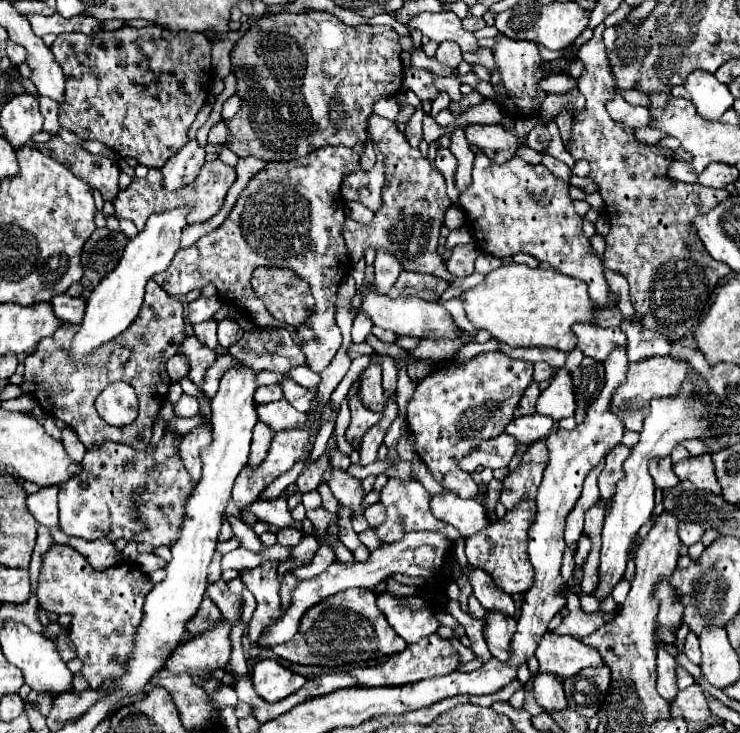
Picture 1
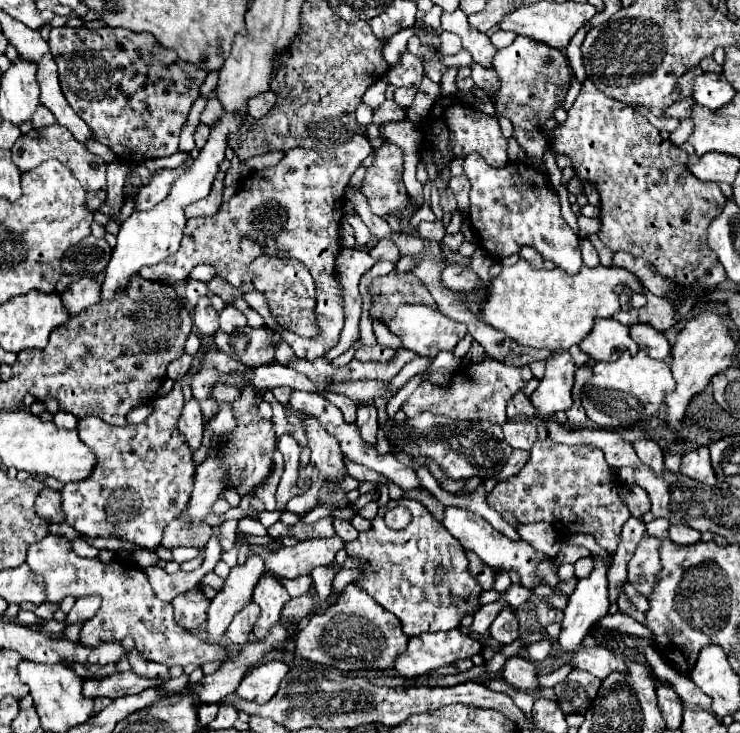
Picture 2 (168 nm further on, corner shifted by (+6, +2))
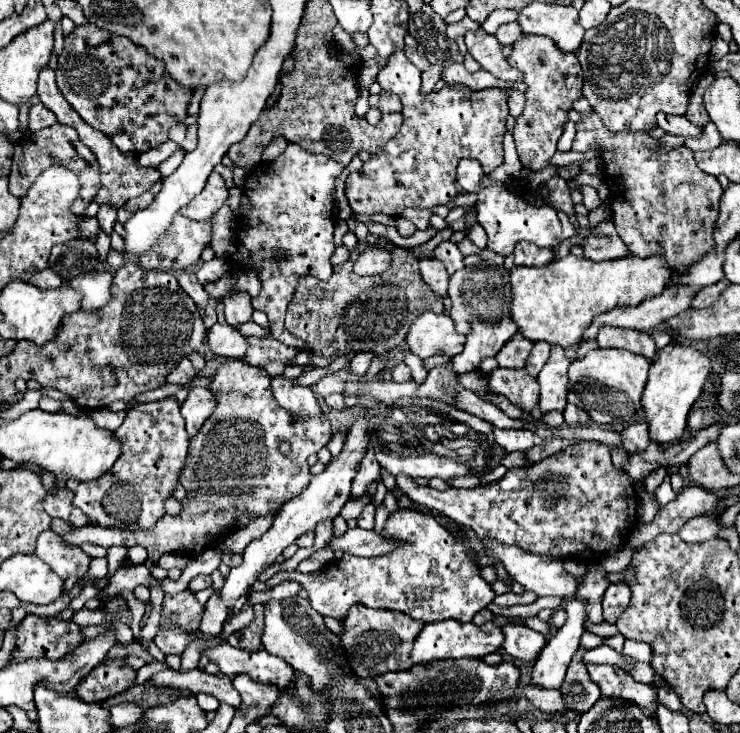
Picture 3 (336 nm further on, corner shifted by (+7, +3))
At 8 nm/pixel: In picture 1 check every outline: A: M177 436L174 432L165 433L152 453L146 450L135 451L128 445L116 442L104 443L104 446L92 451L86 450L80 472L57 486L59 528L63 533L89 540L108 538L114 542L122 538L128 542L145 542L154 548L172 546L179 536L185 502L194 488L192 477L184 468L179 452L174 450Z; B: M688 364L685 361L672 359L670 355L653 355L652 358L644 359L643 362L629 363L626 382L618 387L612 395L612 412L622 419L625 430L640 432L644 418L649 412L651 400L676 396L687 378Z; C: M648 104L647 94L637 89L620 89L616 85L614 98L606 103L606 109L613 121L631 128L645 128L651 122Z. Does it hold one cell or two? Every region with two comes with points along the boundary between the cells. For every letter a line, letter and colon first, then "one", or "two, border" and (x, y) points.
A: one
B: one
C: two, border (615, 94), (620, 94), (632, 104), (646, 106)

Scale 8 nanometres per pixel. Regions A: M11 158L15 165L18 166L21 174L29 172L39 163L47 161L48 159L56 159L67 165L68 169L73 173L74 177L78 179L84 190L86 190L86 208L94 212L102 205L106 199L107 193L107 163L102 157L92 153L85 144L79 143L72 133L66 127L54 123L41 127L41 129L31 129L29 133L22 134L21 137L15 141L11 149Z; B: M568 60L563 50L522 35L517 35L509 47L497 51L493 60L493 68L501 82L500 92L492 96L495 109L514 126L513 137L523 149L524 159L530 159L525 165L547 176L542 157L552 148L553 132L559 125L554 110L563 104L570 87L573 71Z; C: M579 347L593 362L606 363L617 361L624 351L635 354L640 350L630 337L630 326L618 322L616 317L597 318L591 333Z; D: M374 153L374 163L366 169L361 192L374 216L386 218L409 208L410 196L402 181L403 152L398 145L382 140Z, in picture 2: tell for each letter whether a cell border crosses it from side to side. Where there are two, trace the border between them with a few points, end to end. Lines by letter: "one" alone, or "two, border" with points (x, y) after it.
A: one
B: one
C: one
D: one

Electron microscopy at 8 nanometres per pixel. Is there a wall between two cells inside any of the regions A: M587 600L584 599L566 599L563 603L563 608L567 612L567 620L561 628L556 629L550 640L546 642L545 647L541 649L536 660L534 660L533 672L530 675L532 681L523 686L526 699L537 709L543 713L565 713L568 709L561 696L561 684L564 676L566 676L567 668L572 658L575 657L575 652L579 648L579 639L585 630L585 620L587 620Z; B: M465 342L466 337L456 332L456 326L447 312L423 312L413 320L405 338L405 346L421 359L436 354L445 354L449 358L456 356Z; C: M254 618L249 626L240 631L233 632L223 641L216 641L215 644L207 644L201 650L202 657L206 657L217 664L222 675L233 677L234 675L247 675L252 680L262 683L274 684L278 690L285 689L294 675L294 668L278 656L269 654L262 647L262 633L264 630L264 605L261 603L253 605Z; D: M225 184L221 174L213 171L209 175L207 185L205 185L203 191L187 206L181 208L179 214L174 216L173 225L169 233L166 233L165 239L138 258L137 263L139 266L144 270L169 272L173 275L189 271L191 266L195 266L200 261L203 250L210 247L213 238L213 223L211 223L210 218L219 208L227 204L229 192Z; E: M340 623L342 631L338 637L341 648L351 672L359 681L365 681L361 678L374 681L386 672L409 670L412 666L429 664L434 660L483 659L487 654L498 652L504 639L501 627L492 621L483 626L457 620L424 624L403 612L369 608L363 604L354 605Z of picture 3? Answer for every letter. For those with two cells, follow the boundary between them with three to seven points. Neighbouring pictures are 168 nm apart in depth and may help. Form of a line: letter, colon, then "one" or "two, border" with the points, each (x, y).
A: two, border (532, 680), (538, 686), (559, 689)
B: one
C: two, border (225, 640), (235, 647), (248, 651), (262, 648)
D: two, border (180, 213), (190, 219), (210, 219)
E: two, border (424, 624), (416, 635), (409, 652), (413, 665)

